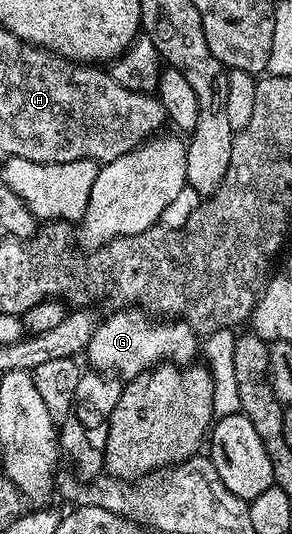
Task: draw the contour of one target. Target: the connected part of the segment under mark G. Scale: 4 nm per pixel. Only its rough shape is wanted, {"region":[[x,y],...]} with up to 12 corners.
{"region":[[119,308],[87,347],[94,371],[128,380],[189,364],[199,336],[180,320]]}

